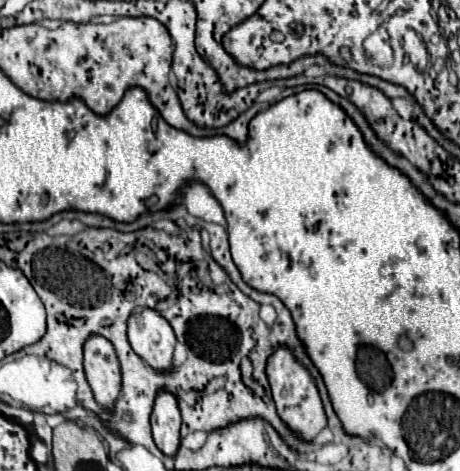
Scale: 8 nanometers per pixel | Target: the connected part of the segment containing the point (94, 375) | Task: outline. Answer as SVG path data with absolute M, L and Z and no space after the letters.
M90 336L86 340L84 372L96 402L104 406L108 412L112 412L122 380L120 380L120 364L110 340L102 336Z

